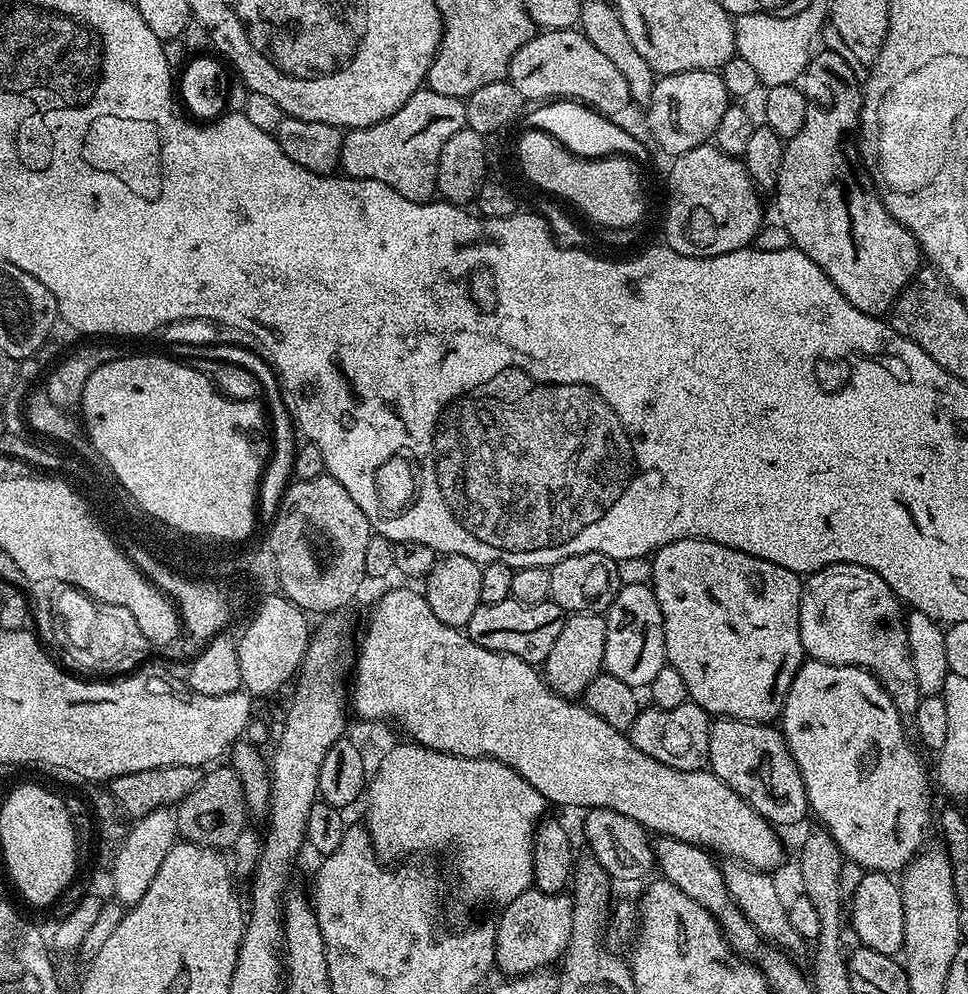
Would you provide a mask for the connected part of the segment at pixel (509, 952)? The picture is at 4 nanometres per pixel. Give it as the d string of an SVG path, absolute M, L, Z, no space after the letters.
M536 887L526 889L518 898L503 905L500 920L496 925L496 963L508 978L529 976L531 972L551 969L552 963L559 961L568 950L570 934L572 933L572 898L564 892L539 892Z

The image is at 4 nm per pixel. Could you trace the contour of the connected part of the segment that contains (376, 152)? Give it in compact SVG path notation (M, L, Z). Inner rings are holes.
M425 86L406 102L390 118L378 122L374 126L353 128L345 135L342 146L340 168L343 175L353 180L373 180L390 186L390 190L398 190L402 198L410 198L419 204L431 201L437 195L436 175L438 174L439 155L450 138L466 127L466 106L459 96L447 96L433 92Z

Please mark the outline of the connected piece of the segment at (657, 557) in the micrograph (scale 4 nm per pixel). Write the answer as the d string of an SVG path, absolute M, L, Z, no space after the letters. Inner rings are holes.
M685 538L675 540L666 546L662 546L651 557L652 579L650 587L658 598L658 606L662 610L662 622L664 623L664 659L667 667L678 670L682 679L686 681L688 699L697 704L703 712L716 718L731 718L734 720L751 720L753 722L772 722L784 711L784 699L798 674L800 665L804 663L806 655L802 646L802 638L799 637L799 604L802 589L802 580L799 575L782 566L778 566L769 560L754 558L745 552L734 550L730 546L722 546L713 540L698 540Z

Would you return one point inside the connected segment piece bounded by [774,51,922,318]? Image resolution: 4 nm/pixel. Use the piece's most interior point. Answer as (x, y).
(829, 205)

